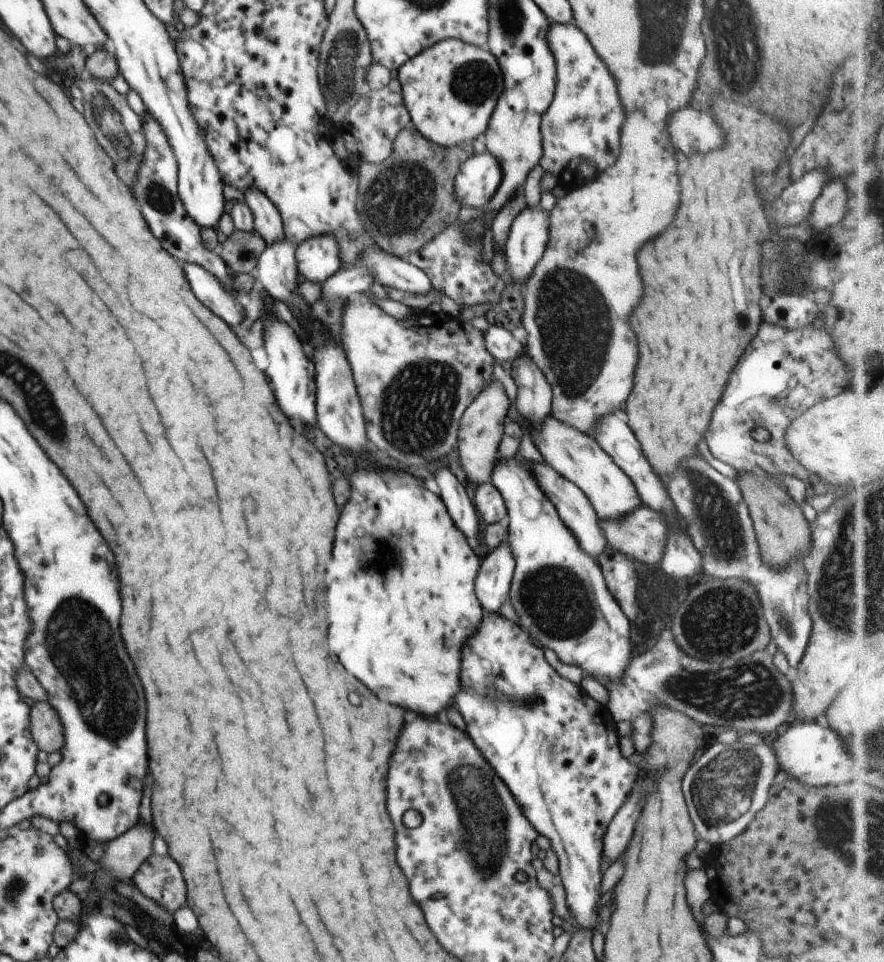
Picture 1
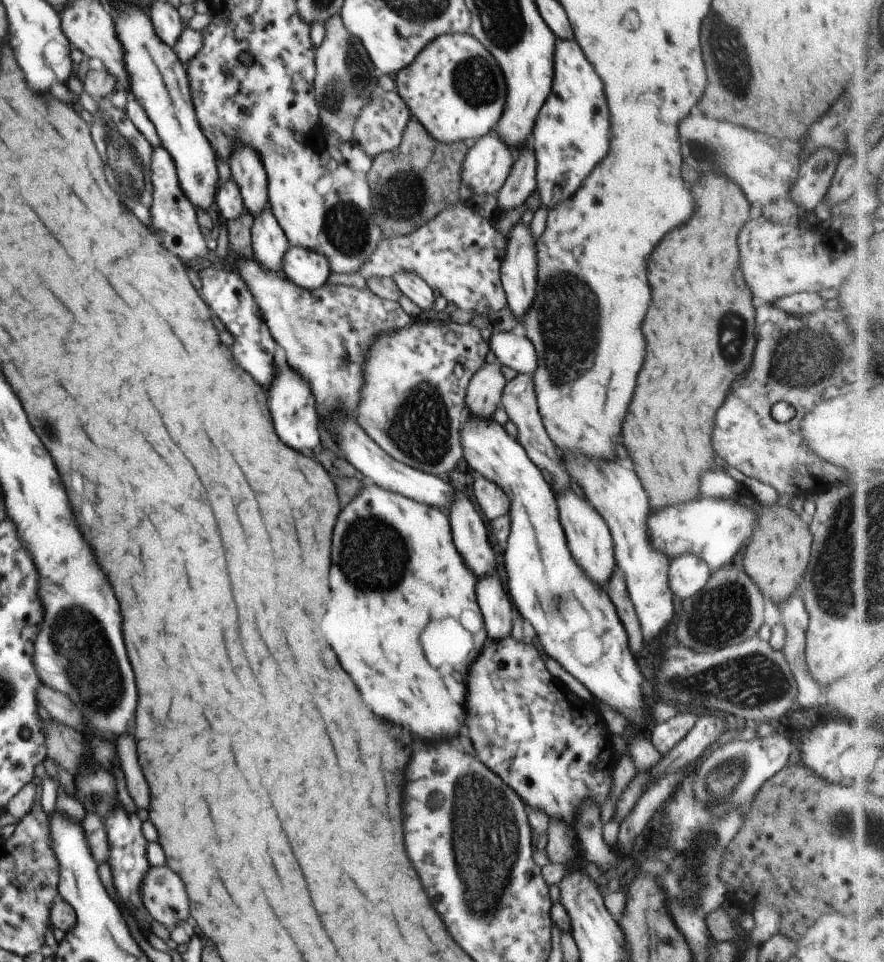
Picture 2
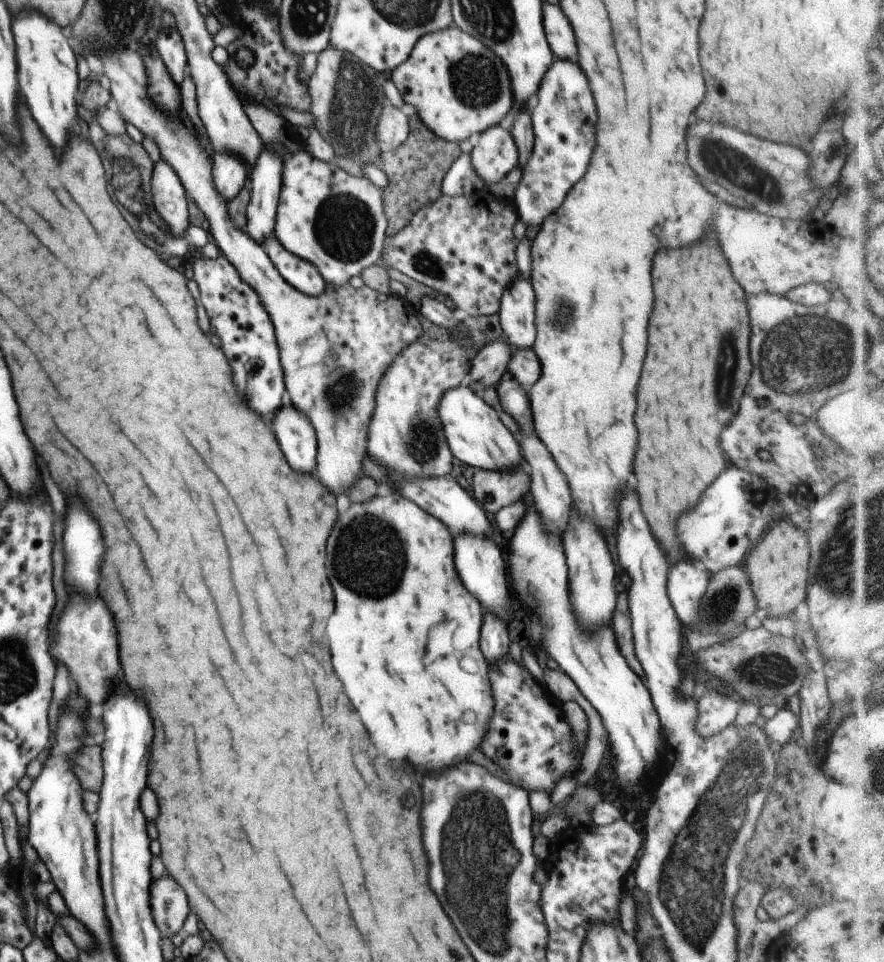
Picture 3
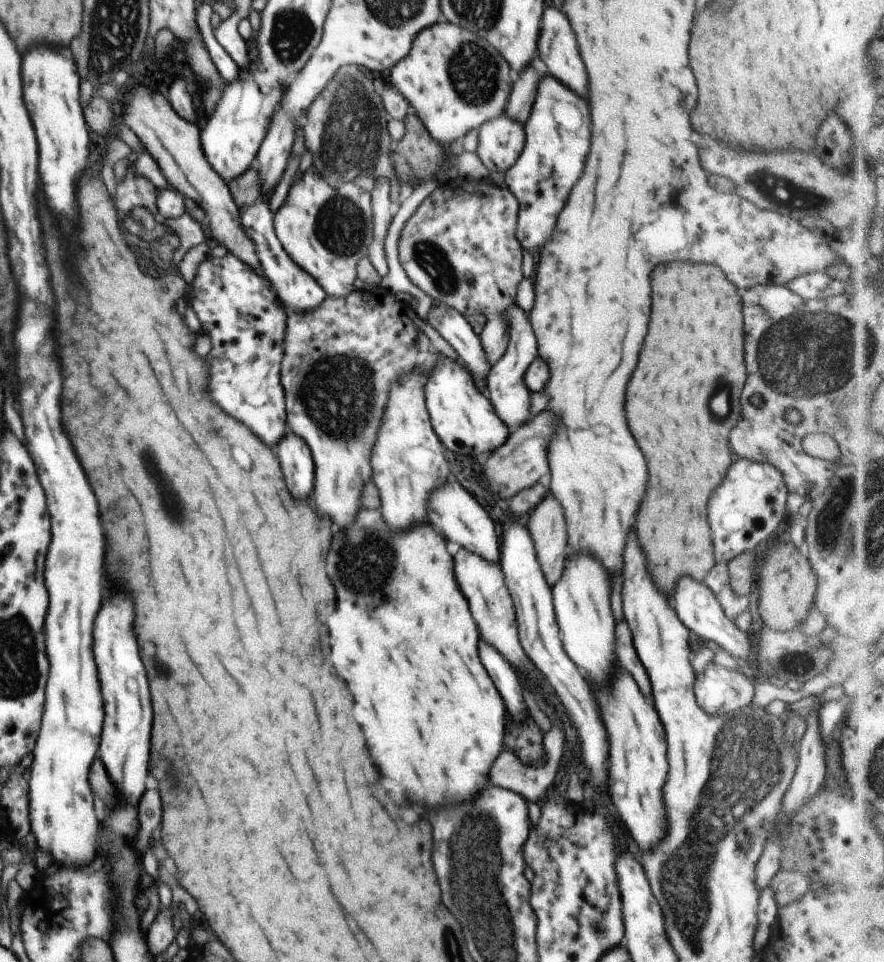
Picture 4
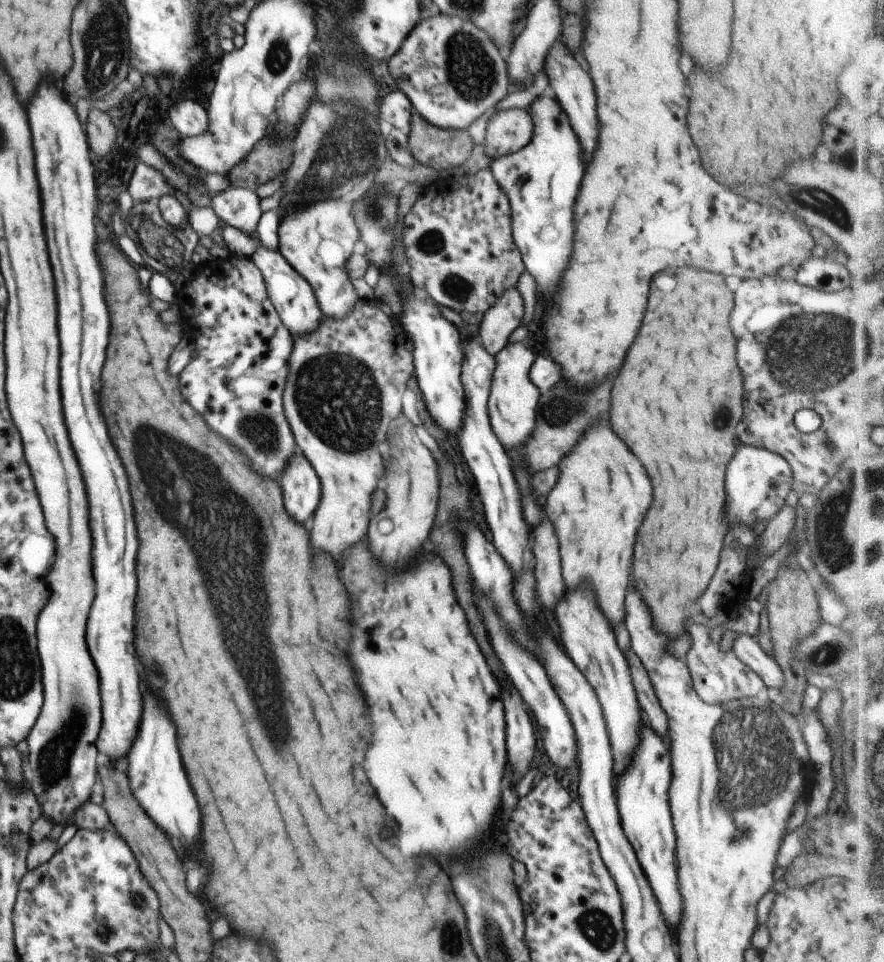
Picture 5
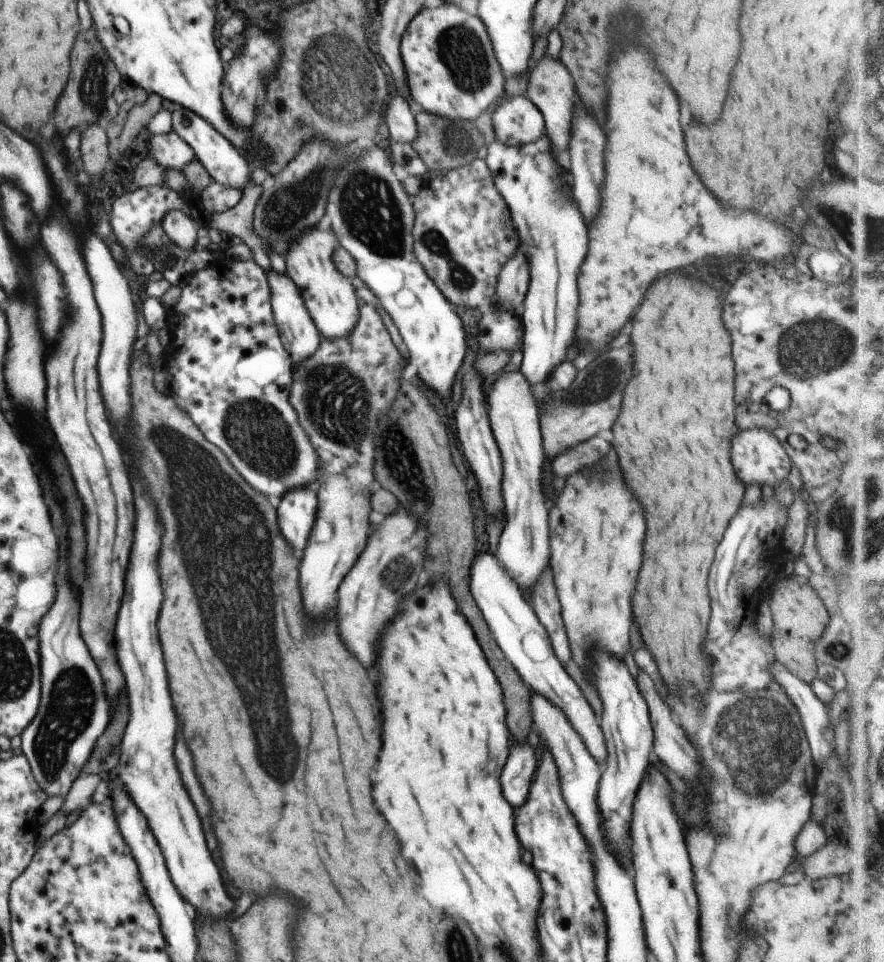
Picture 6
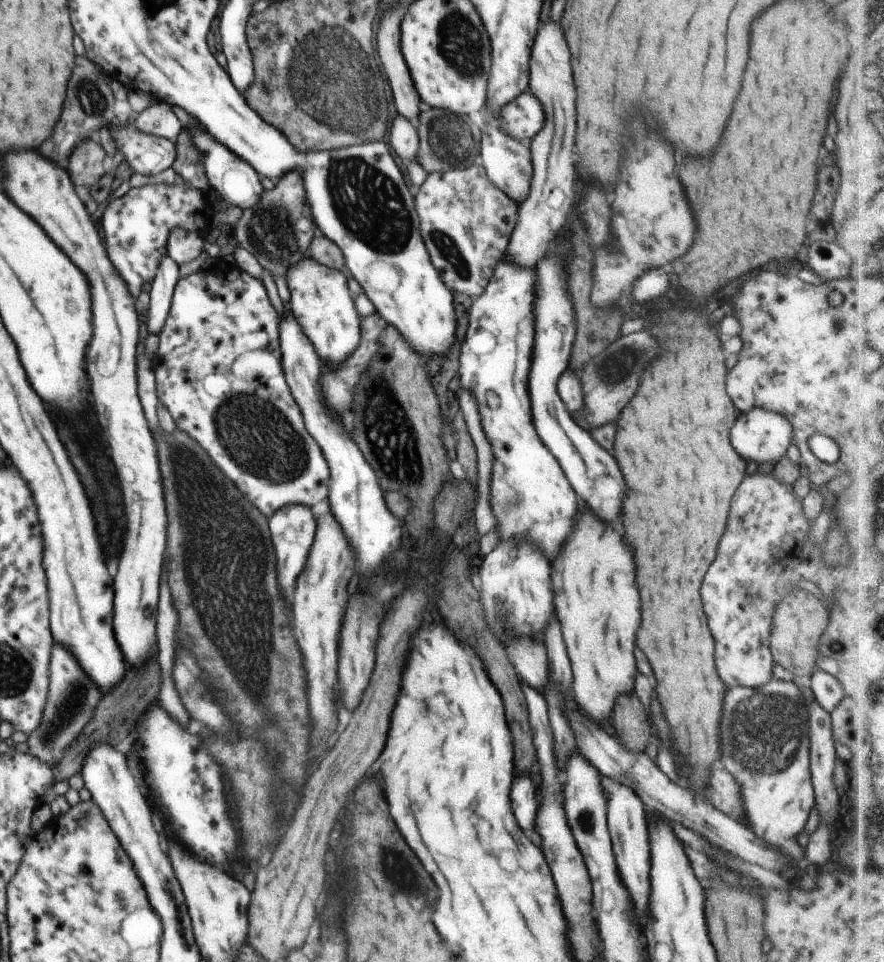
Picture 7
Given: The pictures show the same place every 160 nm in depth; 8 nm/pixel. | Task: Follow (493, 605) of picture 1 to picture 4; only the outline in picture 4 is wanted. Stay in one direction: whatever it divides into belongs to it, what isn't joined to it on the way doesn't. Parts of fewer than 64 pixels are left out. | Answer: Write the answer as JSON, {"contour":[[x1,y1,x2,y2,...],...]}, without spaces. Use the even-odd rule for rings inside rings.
{"contour":[[480,638,478,646,480,646,480,658,484,662,484,668,490,674,490,678,494,680,505,702,508,716,515,723,520,724,528,717,526,703,522,697,522,677,509,662,504,660,504,656,498,656,496,648,490,648,490,643]]}

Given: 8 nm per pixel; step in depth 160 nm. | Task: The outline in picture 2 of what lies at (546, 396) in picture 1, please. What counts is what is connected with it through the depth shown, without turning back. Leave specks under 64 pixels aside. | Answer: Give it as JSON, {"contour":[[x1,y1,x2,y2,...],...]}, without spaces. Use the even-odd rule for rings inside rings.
{"contour":[[524,373,517,374,517,376,510,380,504,387,501,402,506,414,508,414,509,420,512,420,512,422,516,424,516,428,518,429,517,441,527,452,530,460,532,460,534,464,537,464,540,471,548,470,548,472,552,474,549,485,553,488,555,494,557,495,566,489,570,489,569,472,564,468,558,454,558,448,548,436,541,414,539,413,533,376]]}

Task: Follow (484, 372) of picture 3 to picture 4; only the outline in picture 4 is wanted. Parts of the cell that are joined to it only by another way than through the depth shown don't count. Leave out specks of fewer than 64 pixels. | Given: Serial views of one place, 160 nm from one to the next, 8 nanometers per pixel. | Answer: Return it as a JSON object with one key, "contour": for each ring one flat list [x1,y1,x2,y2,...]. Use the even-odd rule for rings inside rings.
{"contour":[[505,312,490,316,488,322,479,335,486,358,493,367,507,351,509,345,509,325]]}

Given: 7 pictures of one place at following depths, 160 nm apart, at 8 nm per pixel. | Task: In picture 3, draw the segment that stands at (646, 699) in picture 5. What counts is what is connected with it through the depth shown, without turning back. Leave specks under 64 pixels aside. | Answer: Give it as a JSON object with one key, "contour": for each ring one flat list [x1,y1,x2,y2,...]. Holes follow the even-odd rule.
{"contour":[[619,589,617,597,618,602,616,601,613,617,610,620,611,626,615,632,622,656,627,660,630,668,644,680,645,672,636,656,634,648,628,593,626,589]]}

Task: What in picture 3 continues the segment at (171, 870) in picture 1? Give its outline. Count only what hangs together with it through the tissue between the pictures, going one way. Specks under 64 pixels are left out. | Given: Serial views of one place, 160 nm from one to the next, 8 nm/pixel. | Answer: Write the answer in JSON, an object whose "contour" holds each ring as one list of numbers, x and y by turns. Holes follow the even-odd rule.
{"contour":[[160,876,152,884,152,916,162,938,182,933,182,924,190,912,184,890,170,878]]}

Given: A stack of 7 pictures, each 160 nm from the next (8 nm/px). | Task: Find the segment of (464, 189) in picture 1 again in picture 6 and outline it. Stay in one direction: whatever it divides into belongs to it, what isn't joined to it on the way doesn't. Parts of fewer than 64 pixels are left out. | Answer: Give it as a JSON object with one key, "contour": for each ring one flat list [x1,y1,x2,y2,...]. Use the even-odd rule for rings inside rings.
{"contour":[[525,95,497,103,491,110,491,119,496,140,505,145,530,144,547,134,542,113]]}

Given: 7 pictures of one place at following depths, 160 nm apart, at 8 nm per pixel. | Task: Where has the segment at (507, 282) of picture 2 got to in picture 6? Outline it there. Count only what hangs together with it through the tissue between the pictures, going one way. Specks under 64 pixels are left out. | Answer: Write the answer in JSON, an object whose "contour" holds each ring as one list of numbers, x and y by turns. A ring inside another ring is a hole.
{"contour":[[520,370,504,372,494,380,488,392,488,404,490,404,488,414,492,432,504,458,502,496,506,506,506,526,504,532,500,534,496,556,529,598,529,592,535,587,534,582,548,566,550,558,548,508,544,504,544,492,542,492,542,468,546,456,542,452,538,406,530,392,528,380,524,380]]}

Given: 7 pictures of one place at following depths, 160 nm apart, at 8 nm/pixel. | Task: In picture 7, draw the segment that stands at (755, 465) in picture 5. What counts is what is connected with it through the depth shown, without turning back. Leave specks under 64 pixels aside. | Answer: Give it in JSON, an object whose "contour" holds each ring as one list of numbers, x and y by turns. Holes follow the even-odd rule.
{"contour":[[753,408,736,420,730,432,730,442,732,442,732,448,738,450,738,454,746,462,754,460,759,466,766,461,775,466,786,455,788,446,793,442,792,431,791,422,785,416,763,408]]}

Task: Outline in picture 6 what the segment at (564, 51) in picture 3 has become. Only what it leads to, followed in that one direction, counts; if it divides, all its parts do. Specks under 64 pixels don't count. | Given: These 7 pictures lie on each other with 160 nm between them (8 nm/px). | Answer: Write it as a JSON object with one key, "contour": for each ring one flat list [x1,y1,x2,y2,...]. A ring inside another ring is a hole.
{"contour":[[580,108,574,114,572,124,572,138,570,138,570,174,572,174,572,194,574,200,584,216,586,222,590,222,598,208,600,208,600,186,604,180,604,132,594,116,590,116,584,108]]}

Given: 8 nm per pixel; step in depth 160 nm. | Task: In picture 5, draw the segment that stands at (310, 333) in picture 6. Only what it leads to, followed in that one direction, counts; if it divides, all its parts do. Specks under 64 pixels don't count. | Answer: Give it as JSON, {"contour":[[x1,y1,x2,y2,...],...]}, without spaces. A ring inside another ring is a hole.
{"contour":[[261,244,250,257,262,273,268,296,293,338,315,331,324,314,310,283,291,267,278,249,268,249]]}

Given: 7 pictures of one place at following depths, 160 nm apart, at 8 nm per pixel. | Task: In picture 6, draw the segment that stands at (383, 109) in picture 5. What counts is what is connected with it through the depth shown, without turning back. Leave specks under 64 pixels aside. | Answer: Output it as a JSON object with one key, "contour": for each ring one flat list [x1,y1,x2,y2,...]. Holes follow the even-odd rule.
{"contour":[[396,93,386,109,386,124,392,141,410,143,418,136,417,122,405,97]]}

